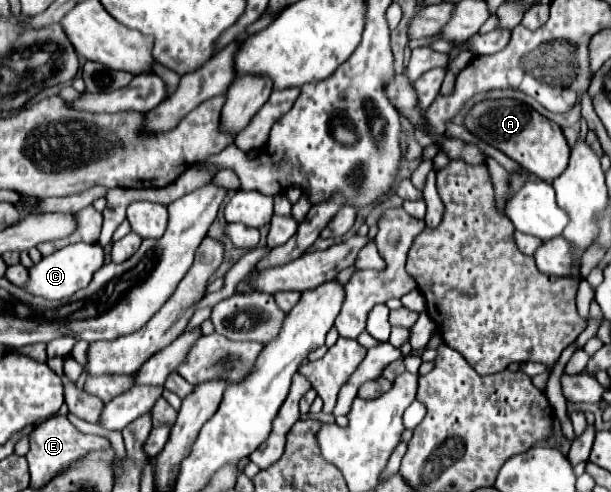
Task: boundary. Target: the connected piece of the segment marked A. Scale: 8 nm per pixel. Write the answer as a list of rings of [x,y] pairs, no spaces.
[[[502,98],[476,102],[464,114],[464,126],[478,140],[498,148],[508,158],[516,160],[524,170],[536,174],[540,180],[552,182],[568,166],[570,146],[562,134],[562,128],[520,100]]]

